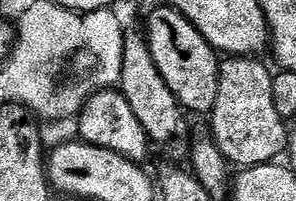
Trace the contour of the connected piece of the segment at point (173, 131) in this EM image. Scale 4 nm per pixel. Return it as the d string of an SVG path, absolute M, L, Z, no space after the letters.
M136 27L123 28L120 44L122 45L122 73L118 84L120 94L126 97L134 117L138 117L149 144L155 150L157 147L168 158L166 160L176 165L183 164L190 155L188 123L184 120L186 112L174 97L174 93L170 93L170 85L162 81L158 65L154 65L154 59L150 57L148 49L147 34L141 28L140 31Z

